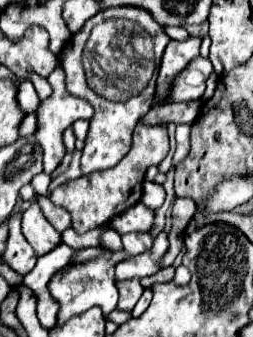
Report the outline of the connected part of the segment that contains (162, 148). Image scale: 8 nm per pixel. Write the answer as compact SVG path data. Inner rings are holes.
M139 121L135 127L135 133L133 133L133 145L131 145L129 153L115 167L67 181L67 183L59 185L57 189L53 189L49 193L49 199L55 205L61 205L71 213L71 227L77 233L87 233L87 231L95 229L97 225L111 221L115 215L127 211L129 207L137 205L141 201L143 177L145 177L147 167L159 165L167 153L169 153L167 125L143 125Z

